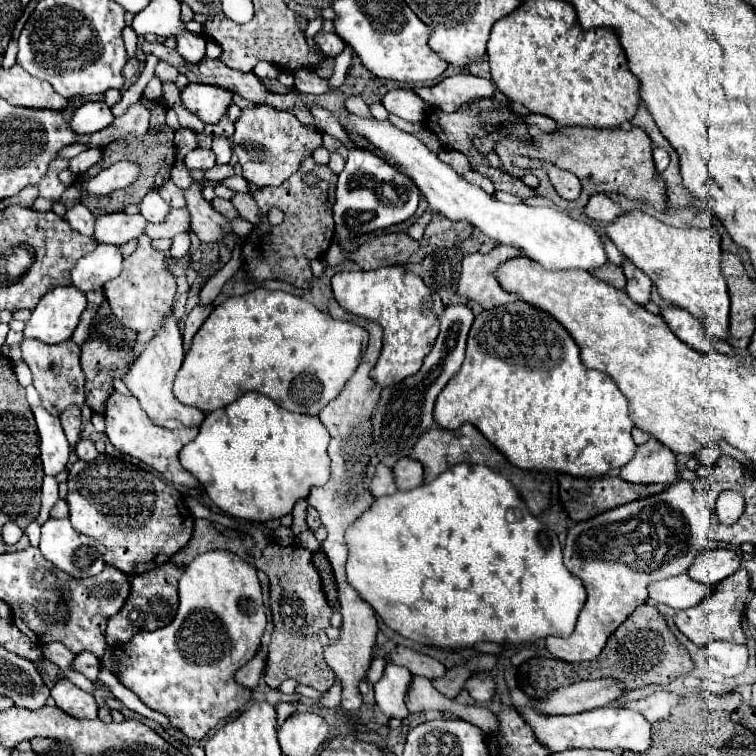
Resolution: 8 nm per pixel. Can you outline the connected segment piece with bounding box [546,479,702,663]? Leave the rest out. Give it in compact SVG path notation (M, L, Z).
M676 481L660 495L652 495L646 499L632 501L628 505L620 505L616 509L610 509L606 513L600 513L598 517L592 517L588 521L576 523L566 537L564 543L564 565L566 569L576 575L588 593L588 601L584 609L578 615L576 629L570 637L546 637L546 649L562 661L568 663L582 663L592 661L600 655L600 651L606 645L606 639L618 629L618 625L642 603L648 599L648 585L652 581L660 581L672 575L686 573L686 569L694 563L700 549L700 537L694 533L698 529L700 511L694 505L694 489L690 481Z

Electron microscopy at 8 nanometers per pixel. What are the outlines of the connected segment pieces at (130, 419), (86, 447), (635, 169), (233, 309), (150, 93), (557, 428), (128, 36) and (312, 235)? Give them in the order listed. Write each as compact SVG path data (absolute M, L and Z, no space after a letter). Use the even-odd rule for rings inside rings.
M112 393L108 403L106 403L106 435L110 437L112 445L122 451L122 453L128 453L140 461L144 461L146 465L154 467L158 473L162 473L170 483L176 483L176 485L184 485L188 489L200 489L200 483L196 477L192 477L178 461L178 453L180 449L190 443L196 435L198 435L198 427L184 427L184 429L176 429L176 431L170 431L170 429L164 429L164 427L156 427L146 411L140 407L138 399L136 397L124 397L120 393Z
M80 439L80 443L76 445L74 451L76 451L78 459L84 459L84 461L94 461L98 457L94 441L90 441L90 439Z
M566 127L562 133L542 135L540 143L532 141L530 145L522 143L522 141L502 139L496 145L496 153L502 159L502 163L504 163L504 167L510 175L520 177L522 173L534 173L540 179L540 187L536 189L538 197L552 199L560 209L570 209L570 201L562 199L554 191L548 175L542 175L540 171L534 171L534 169L518 169L514 165L514 157L522 155L522 157L532 157L532 159L542 159L542 161L548 161L548 163L556 165L558 169L574 173L582 183L582 193L572 205L580 207L580 209L588 203L590 193L620 193L626 199L648 203L648 205L656 207L658 211L666 211L666 207L668 207L668 203L666 203L666 183L660 179L660 175L654 169L652 141L650 141L648 133L638 129L638 127L632 127L632 129Z
M254 289L220 303L198 329L184 357L184 365L176 373L174 397L182 405L190 405L204 413L210 413L214 409L230 405L242 393L258 391L288 411L318 415L324 405L338 397L346 381L354 375L366 345L368 331L360 325L334 319L328 313L316 309L306 299L290 295L286 291Z
M154 77L154 79L148 83L148 87L144 89L144 97L150 99L150 101L162 97L162 85L160 85L160 81L158 81L156 77Z
M514 301L510 305L502 305L498 309L484 309L472 323L470 335L468 335L468 347L466 347L466 359L462 369L448 381L446 389L442 389L442 393L436 399L436 407L434 407L434 419L442 429L454 431L458 429L462 423L472 423L474 427L480 429L480 433L492 443L496 445L516 467L526 469L526 471L558 471L558 473L568 473L574 477L600 477L606 475L612 469L620 469L624 467L632 457L634 457L634 441L632 441L632 427L634 423L630 421L630 405L628 399L622 395L622 391L618 389L616 381L610 379L606 373L602 371L592 371L586 369L580 361L580 349L576 345L576 341L570 337L570 333L554 319L550 317L546 311L526 303L526 301Z
M124 27L122 29L122 39L124 39L124 45L126 45L126 51L128 51L128 57L134 59L136 57L136 39L138 35L132 31L132 27Z
M308 157L294 177L288 177L278 187L264 187L254 193L254 199L262 211L262 225L252 231L244 245L244 267L256 281L278 279L286 281L294 287L308 287L312 281L312 271L308 261L320 259L332 243L334 235L334 221L332 221L332 205L334 205L334 191L336 191L336 175L322 165L316 165L312 157ZM312 173L318 181L308 185L304 175ZM278 207L284 211L284 221L280 225L270 225L266 213Z

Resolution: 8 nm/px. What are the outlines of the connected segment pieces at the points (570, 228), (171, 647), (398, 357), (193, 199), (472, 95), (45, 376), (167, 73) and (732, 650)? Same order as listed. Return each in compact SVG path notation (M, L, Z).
M348 113L348 119L354 123L358 135L370 139L378 153L384 159L390 159L404 175L408 175L416 187L428 199L428 211L440 211L452 221L468 221L478 227L484 235L494 239L496 243L514 245L524 251L524 255L532 261L538 261L546 269L582 269L592 271L602 267L608 259L600 241L600 235L584 221L572 219L552 207L534 207L526 203L502 203L494 195L488 195L476 185L464 181L452 167L442 163L436 153L428 151L414 135L400 131L390 121L378 119L362 119L358 115Z
M228 551L198 555L180 577L178 594L178 610L170 625L138 633L126 645L114 647L114 661L118 663L116 677L124 687L134 691L142 703L166 715L174 729L182 731L192 741L200 741L222 719L250 701L252 691L236 683L234 673L256 655L266 627L266 611L256 569Z
M400 265L380 267L376 271L340 271L332 277L332 291L342 309L368 317L384 329L384 347L372 369L372 379L378 385L388 387L418 373L422 359L430 353L440 329L438 317L442 315L444 305L438 293L426 287L418 275Z
M194 183L190 189L186 189L188 209L190 209L190 215L192 215L190 229L204 243L222 241L224 237L234 233L232 227L230 227L230 219L222 217L208 201L204 201L200 191L202 191L200 183Z
M460 73L460 75L452 75L446 77L442 83L436 83L432 87L418 87L414 89L430 107L434 109L442 109L446 113L484 99L484 97L492 97L496 87L492 81L470 75L470 73Z
M24 339L20 349L22 349L22 359L26 361L26 365L30 367L34 375L34 387L40 393L42 407L48 413L60 415L70 405L76 405L76 407L84 405L84 381L86 379L80 367L80 347L74 341L68 339L64 343L46 345L34 339Z
M160 61L158 65L156 65L156 77L162 81L162 83L176 83L176 79L178 79L178 69L176 67L172 67L170 63L166 63L166 61Z
M710 641L700 653L708 667L724 677L740 675L748 663L748 647L730 641Z

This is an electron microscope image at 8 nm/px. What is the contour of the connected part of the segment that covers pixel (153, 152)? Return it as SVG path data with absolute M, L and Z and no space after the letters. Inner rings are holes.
M150 129L146 133L146 137L140 137L140 139L124 139L124 141L114 141L110 145L106 145L104 149L104 157L102 157L102 169L104 167L110 167L118 161L132 161L132 163L138 163L138 165L146 165L146 167L140 167L140 175L138 179L126 187L126 189L120 189L120 191L114 191L110 195L84 195L82 197L82 205L86 205L94 215L102 215L102 213L112 213L112 211L124 211L126 205L130 203L138 203L142 201L144 193L148 189L158 189L162 183L166 183L170 179L170 169L176 161L176 147L174 147L174 131L172 129L164 129L162 133L154 133L154 129Z

